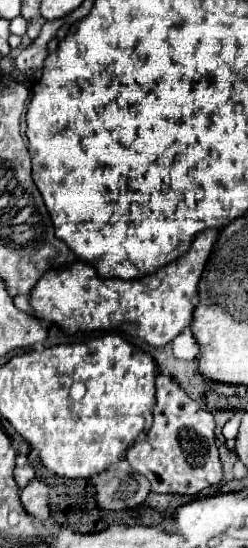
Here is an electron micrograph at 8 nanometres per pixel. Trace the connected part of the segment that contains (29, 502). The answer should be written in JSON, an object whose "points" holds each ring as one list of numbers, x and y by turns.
{"points":[[32,479,20,495,20,501,28,515,36,517,38,521,46,521,50,517,50,499,48,499,48,487,40,483,38,479]]}

